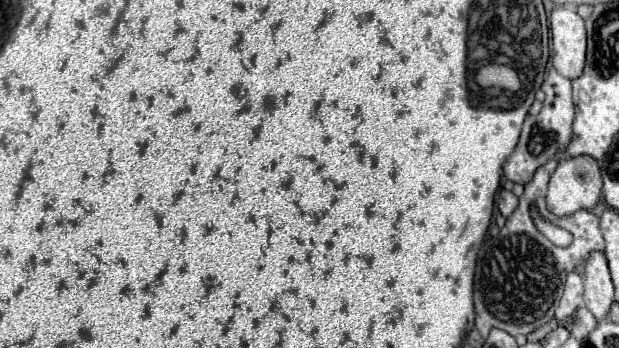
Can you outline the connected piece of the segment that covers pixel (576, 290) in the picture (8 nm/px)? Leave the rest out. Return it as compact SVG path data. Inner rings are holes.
M573 271L573 273L569 273L569 277L565 281L565 293L563 293L561 303L555 311L555 319L557 321L569 319L581 305L581 299L583 299L583 279L577 271Z

